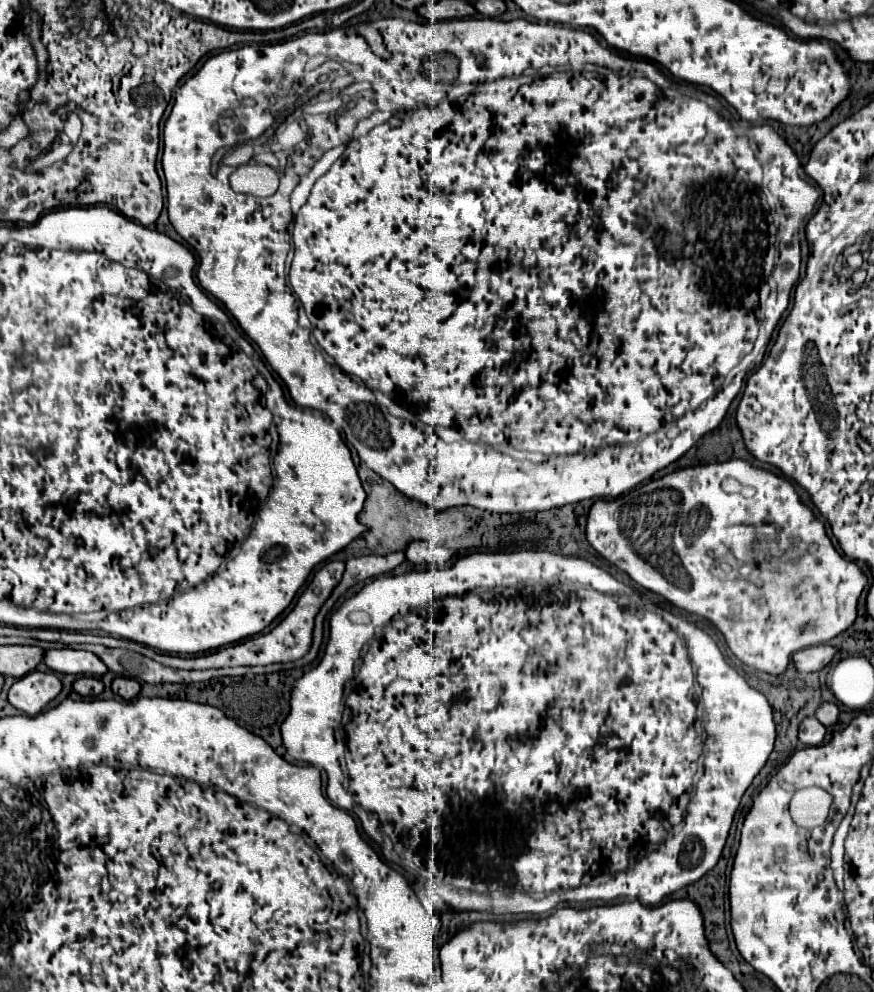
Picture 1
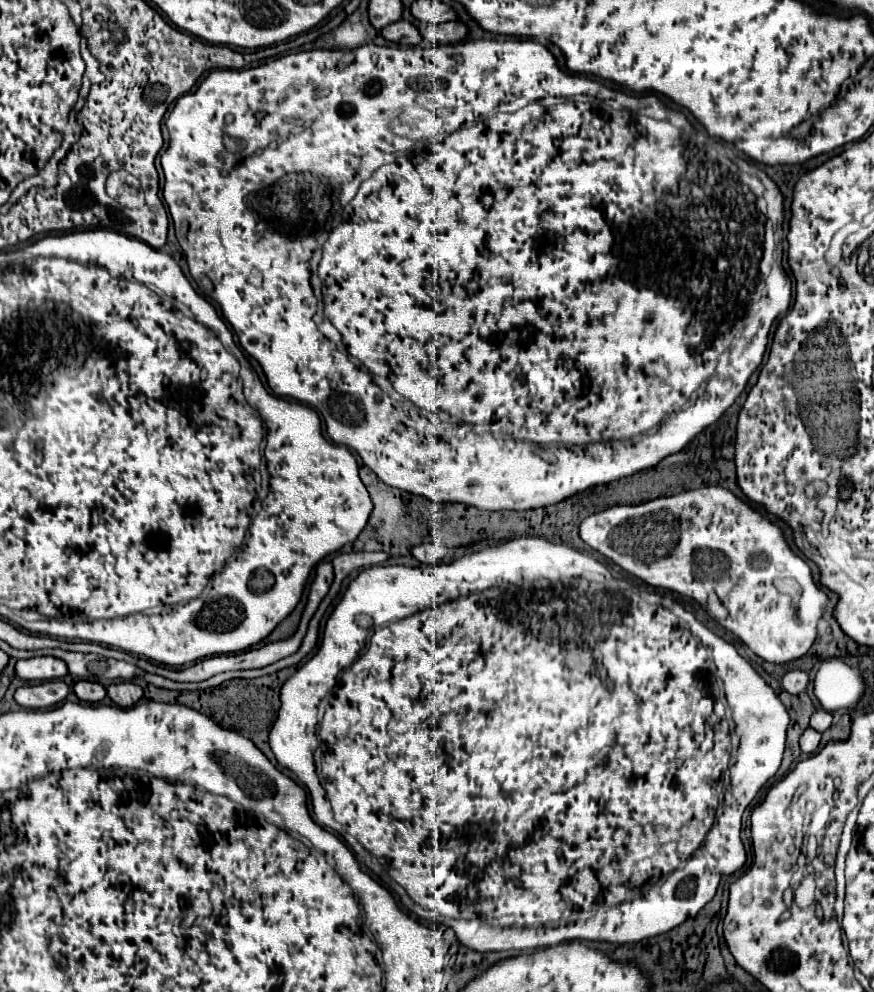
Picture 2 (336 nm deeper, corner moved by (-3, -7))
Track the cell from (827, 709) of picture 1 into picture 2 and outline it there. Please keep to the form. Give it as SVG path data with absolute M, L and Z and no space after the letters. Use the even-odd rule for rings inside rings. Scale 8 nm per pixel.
M817 710L813 716L811 716L811 728L815 728L817 732L825 732L829 726L831 726L831 714L825 712L825 710Z

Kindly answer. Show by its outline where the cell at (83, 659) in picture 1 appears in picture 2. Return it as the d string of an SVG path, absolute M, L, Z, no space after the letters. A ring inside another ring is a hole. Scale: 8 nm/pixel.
M35 656L29 660L17 660L15 664L15 674L21 680L53 680L53 678L63 678L67 676L67 668L63 662L51 658L51 656Z

